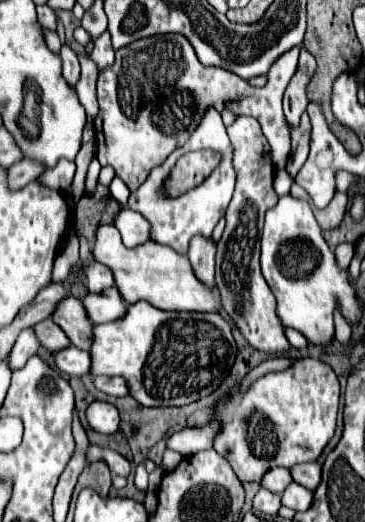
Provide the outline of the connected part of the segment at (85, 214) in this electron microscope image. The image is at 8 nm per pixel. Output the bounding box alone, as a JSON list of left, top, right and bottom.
[74,184,120,242]

